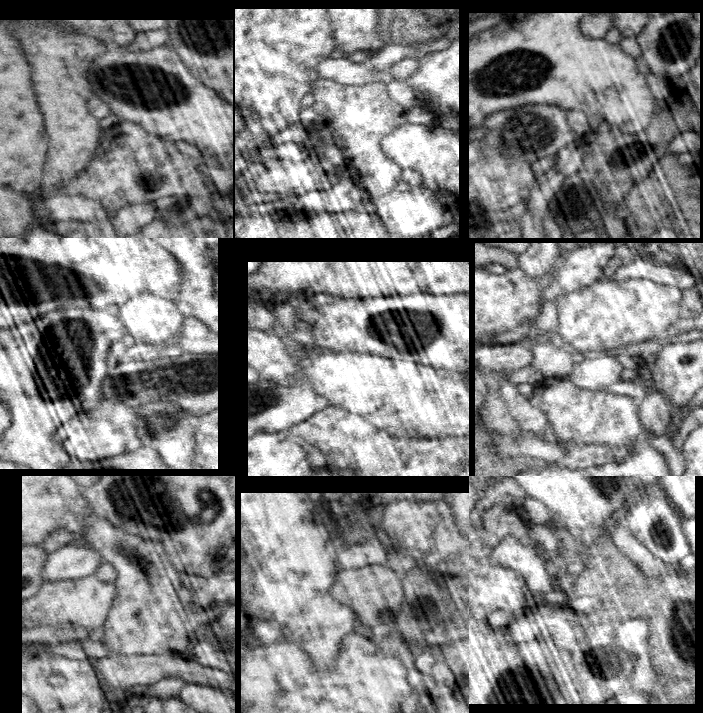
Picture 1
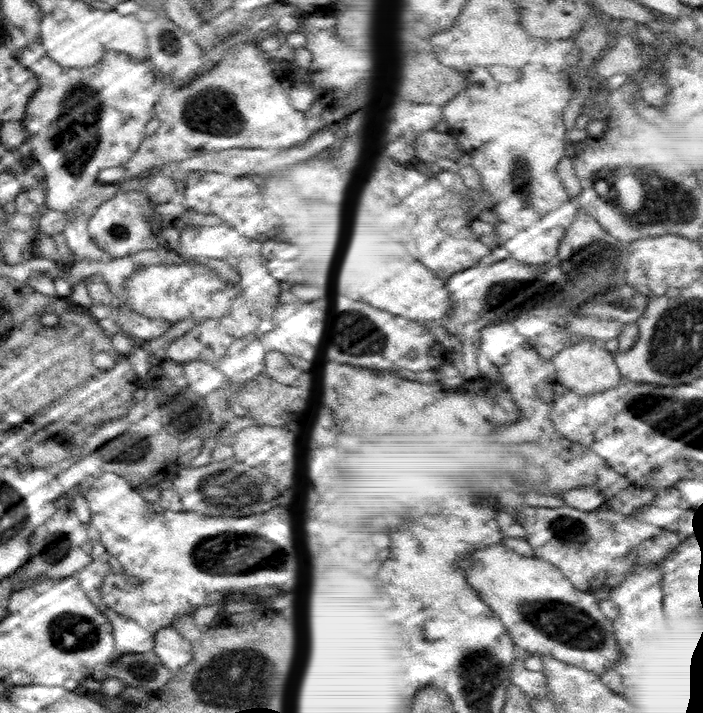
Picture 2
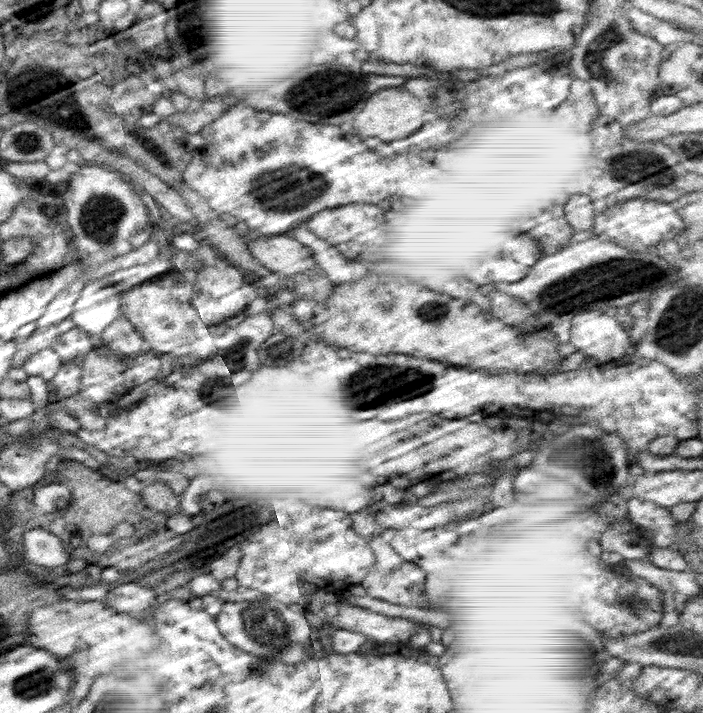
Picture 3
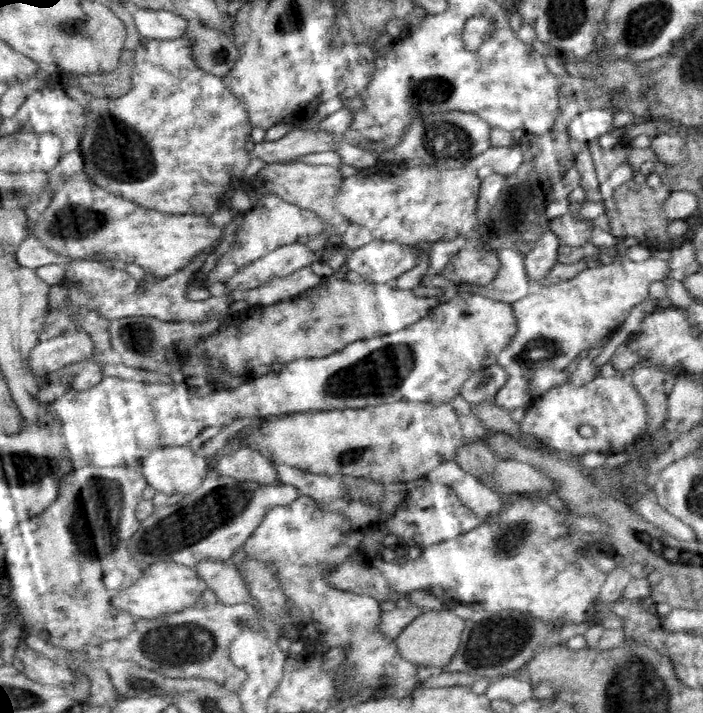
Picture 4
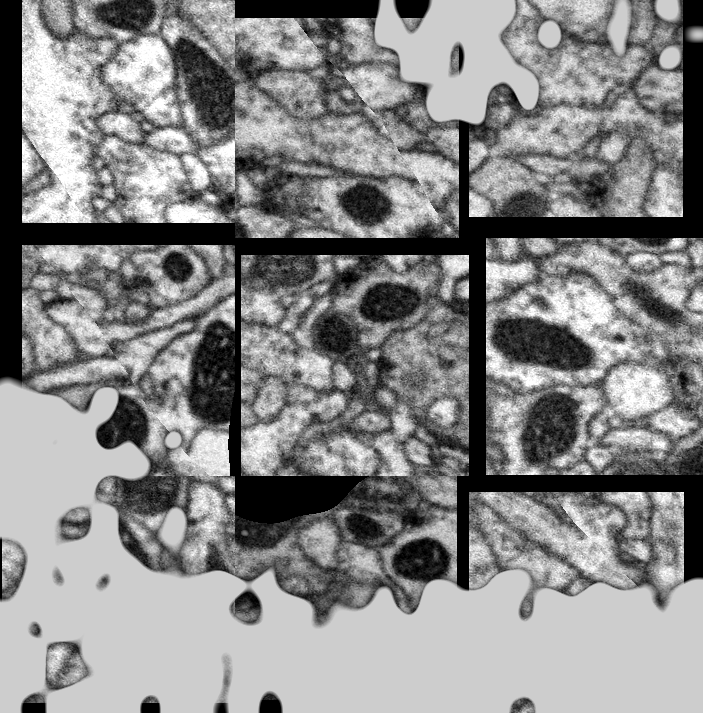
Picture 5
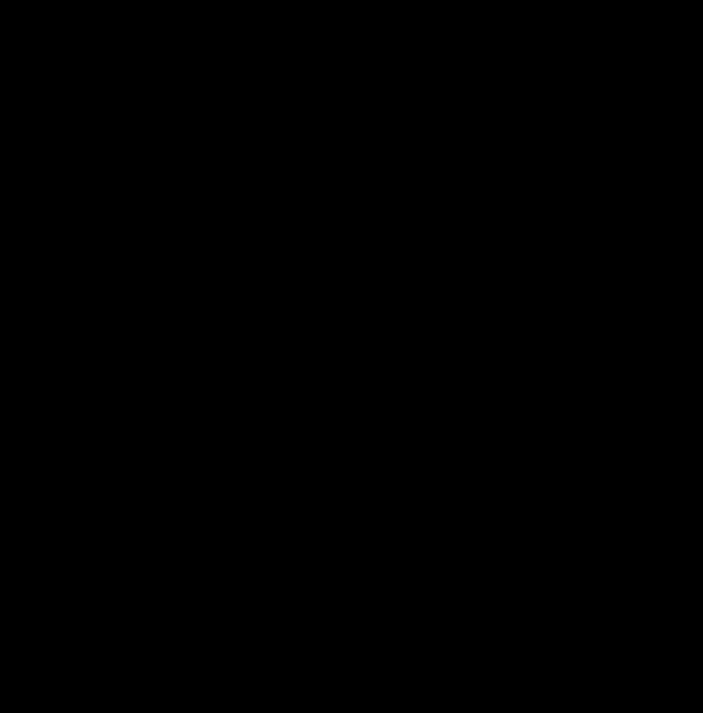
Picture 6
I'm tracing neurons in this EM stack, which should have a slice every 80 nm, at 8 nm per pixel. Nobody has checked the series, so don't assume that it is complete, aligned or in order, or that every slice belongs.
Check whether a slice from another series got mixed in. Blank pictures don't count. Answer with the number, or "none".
none

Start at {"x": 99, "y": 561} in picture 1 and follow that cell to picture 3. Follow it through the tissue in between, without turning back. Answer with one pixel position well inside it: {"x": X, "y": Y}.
{"x": 695, "y": 119}

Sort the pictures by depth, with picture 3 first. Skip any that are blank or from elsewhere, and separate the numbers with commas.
3, 4, 1, 2, 5

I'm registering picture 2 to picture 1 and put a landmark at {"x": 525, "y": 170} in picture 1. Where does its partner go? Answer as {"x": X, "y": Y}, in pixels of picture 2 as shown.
{"x": 234, "y": 457}

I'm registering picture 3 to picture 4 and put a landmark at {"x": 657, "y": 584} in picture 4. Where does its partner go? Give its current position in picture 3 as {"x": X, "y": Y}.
{"x": 158, "y": 110}

